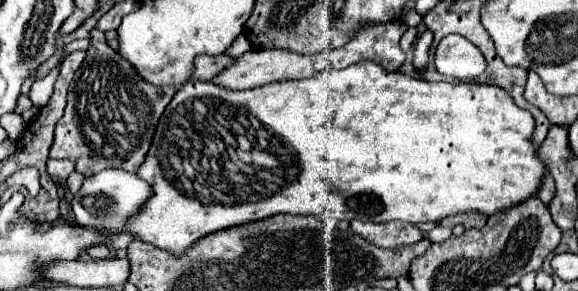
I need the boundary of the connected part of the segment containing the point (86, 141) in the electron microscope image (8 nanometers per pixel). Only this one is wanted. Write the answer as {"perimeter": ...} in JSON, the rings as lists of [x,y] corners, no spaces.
{"perimeter":[[[93,28],[87,56],[69,86],[67,108],[57,122],[49,156],[73,160],[83,176],[93,176],[105,168],[135,172],[145,160],[157,120],[175,90],[173,86],[153,86],[141,80],[133,66],[107,46],[105,34]]]}

